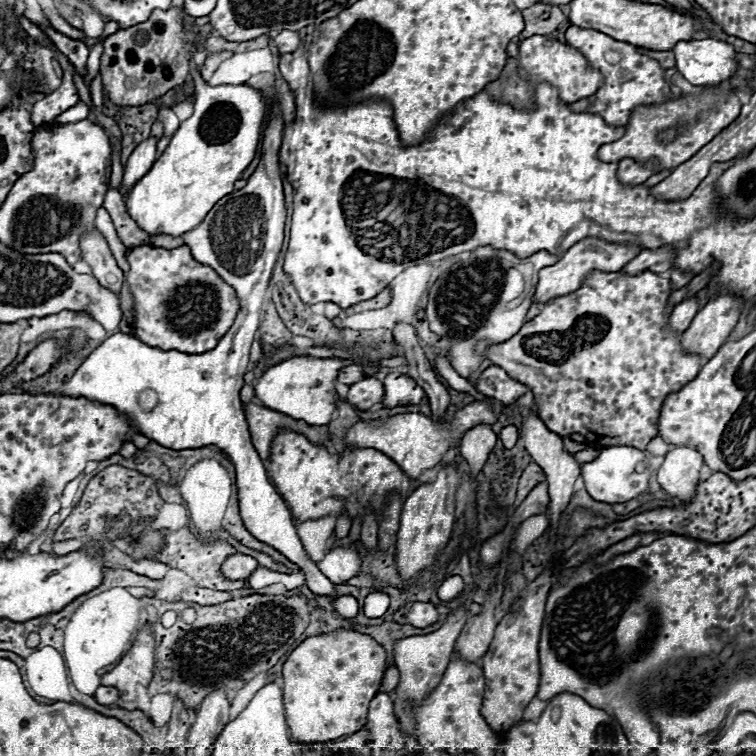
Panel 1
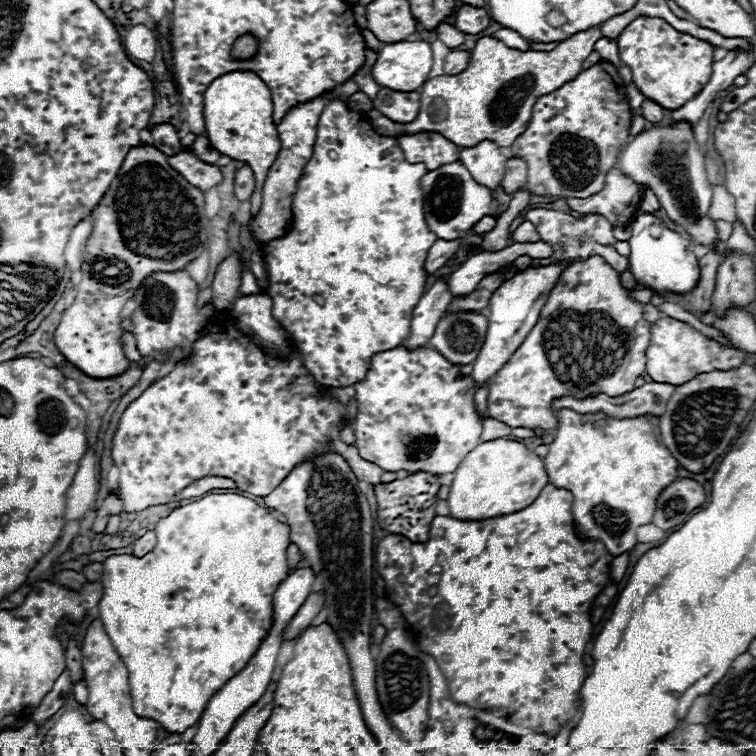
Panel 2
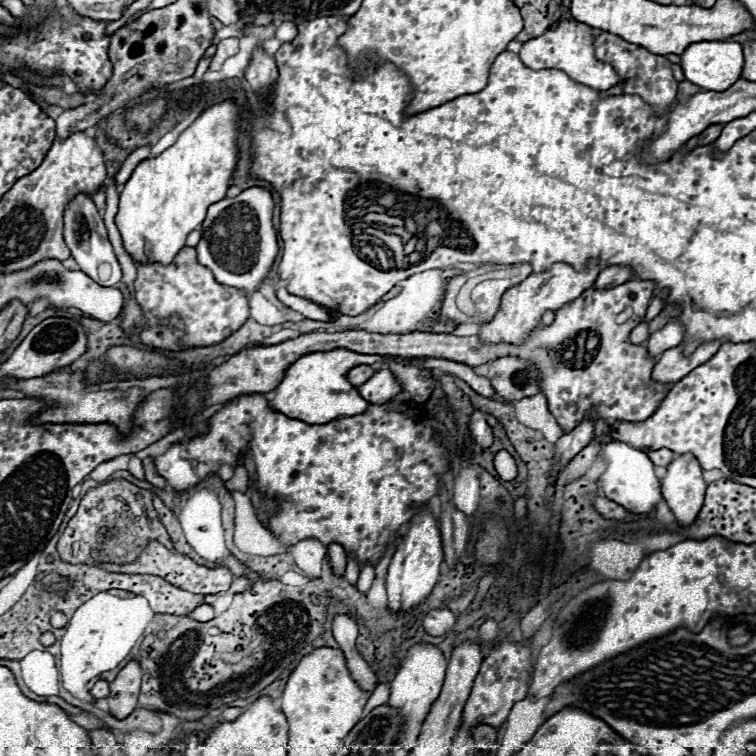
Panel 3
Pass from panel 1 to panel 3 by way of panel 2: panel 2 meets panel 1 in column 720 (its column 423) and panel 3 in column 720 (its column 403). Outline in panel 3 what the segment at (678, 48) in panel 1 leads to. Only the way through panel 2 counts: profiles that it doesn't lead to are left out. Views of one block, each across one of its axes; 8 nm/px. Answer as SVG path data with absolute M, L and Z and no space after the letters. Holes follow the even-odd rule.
M696 42L682 54L682 72L686 80L704 88L722 92L740 80L744 68L742 46L738 42Z

